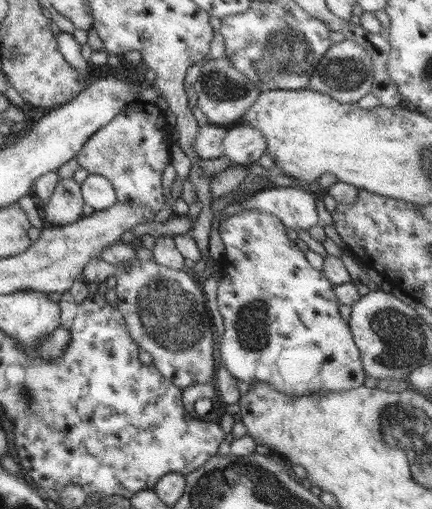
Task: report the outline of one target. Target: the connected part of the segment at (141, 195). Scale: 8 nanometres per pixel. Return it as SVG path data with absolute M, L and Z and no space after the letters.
M136 100L129 103L120 113L100 130L97 130L75 156L78 166L89 174L100 174L107 178L114 187L117 202L134 207L146 207L156 215L165 208L165 197L162 195L162 172L171 163L171 144L175 140L173 125L166 117L166 111L158 105L146 101Z

